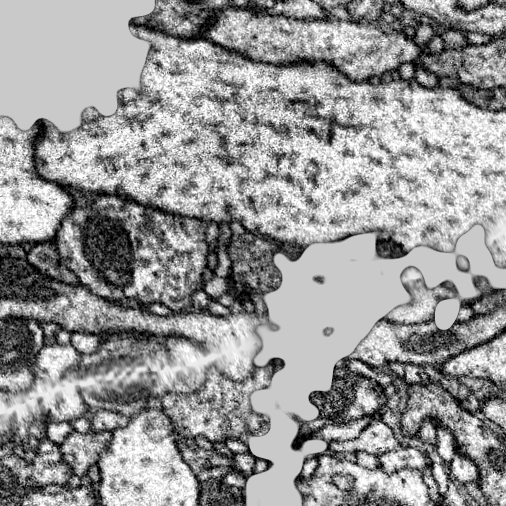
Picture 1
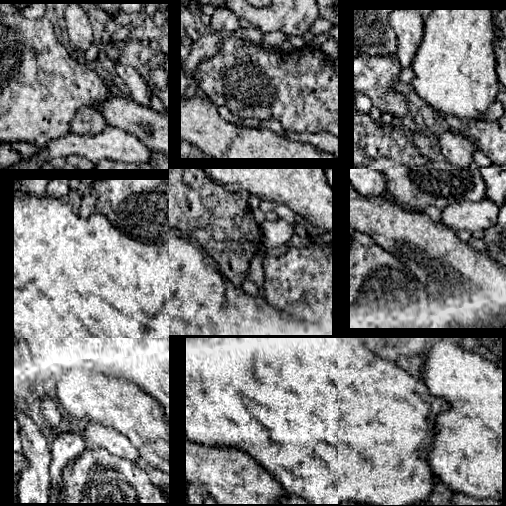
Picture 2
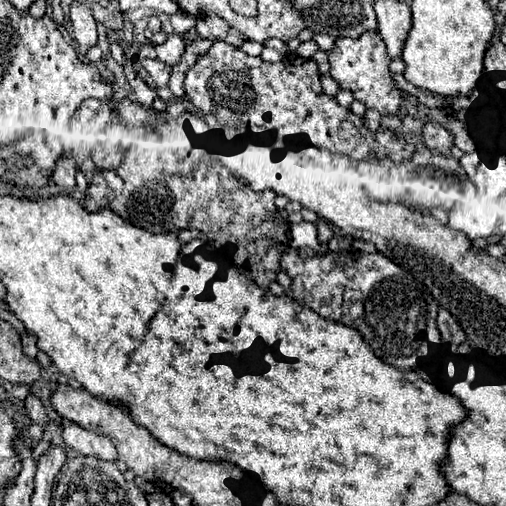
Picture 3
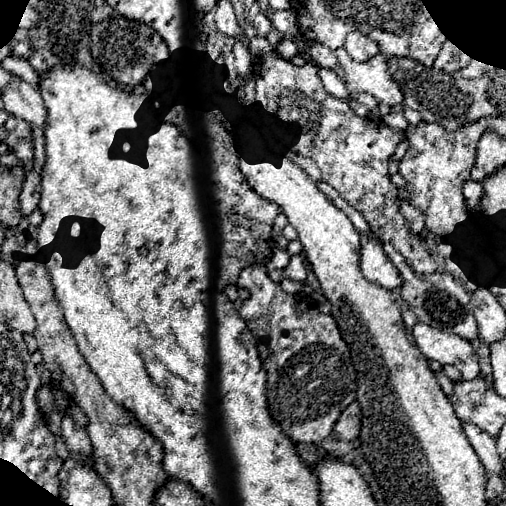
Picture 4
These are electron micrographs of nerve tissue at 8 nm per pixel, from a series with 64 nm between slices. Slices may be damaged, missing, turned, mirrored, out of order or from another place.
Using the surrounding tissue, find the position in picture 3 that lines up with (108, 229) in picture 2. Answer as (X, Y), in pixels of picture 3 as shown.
(114, 218)

